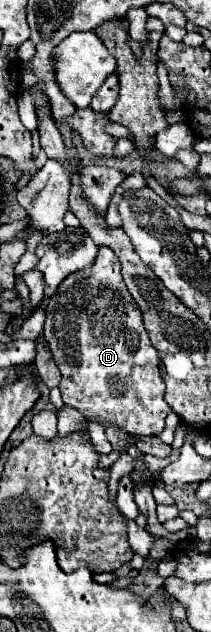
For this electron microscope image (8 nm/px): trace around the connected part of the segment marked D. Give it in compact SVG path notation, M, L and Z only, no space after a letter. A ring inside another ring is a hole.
M99 247L99 255L93 263L93 267L87 267L87 269L81 269L81 271L75 271L71 273L69 277L63 279L63 283L59 285L59 289L55 291L53 297L49 297L49 303L47 303L47 321L45 321L45 329L43 329L43 335L51 347L51 353L53 353L53 361L57 363L63 379L59 383L59 391L63 395L63 401L65 405L71 405L71 407L77 407L87 419L101 419L101 421L107 421L107 423L117 423L119 427L123 427L127 433L131 435L159 435L163 429L165 429L165 417L171 413L171 407L167 405L167 401L163 399L163 393L165 393L165 383L163 383L163 377L161 377L161 371L159 371L159 353L157 349L151 345L149 337L147 337L147 331L143 327L143 321L141 321L141 311L135 303L135 299L131 297L129 289L125 287L123 279L121 279L121 263L117 259L117 255L109 249L109 247Z

